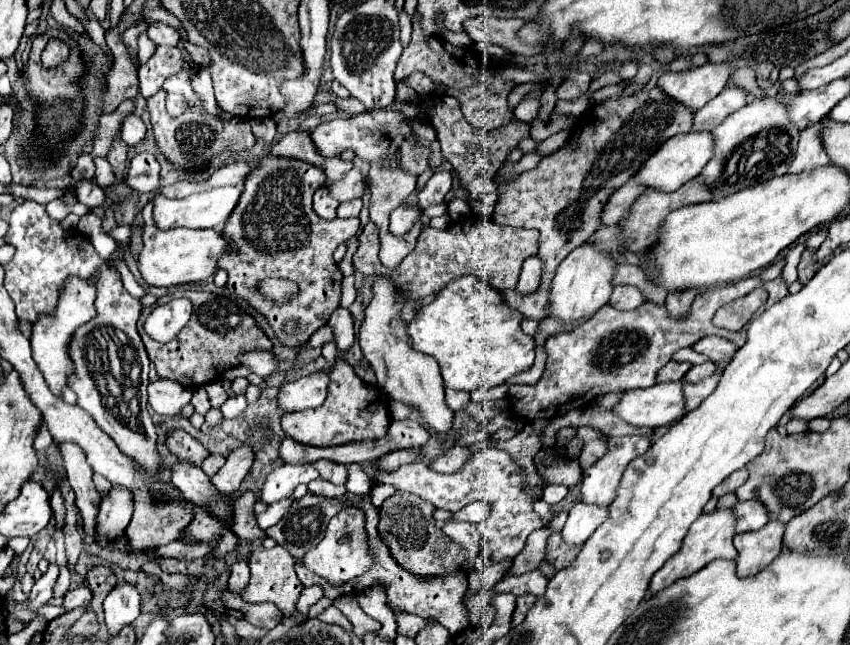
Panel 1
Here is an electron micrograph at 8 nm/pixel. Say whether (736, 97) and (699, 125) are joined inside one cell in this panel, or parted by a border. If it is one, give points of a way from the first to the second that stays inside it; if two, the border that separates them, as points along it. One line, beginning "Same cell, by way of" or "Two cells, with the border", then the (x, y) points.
Same cell, by way of (716, 106)

